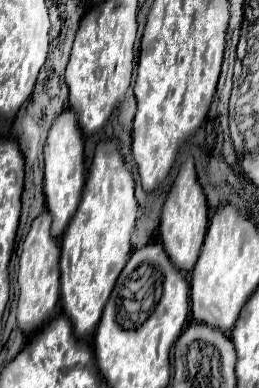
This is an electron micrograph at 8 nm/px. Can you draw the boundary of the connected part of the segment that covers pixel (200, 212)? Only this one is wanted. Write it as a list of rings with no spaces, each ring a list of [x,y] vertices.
[[[188,157],[174,183],[172,189],[164,201],[162,207],[162,215],[160,215],[160,239],[164,243],[164,249],[170,257],[170,261],[174,261],[174,267],[180,271],[190,271],[200,255],[200,247],[204,241],[204,233],[208,227],[208,207],[206,207],[206,197],[204,191],[196,179],[194,173],[194,161]]]

